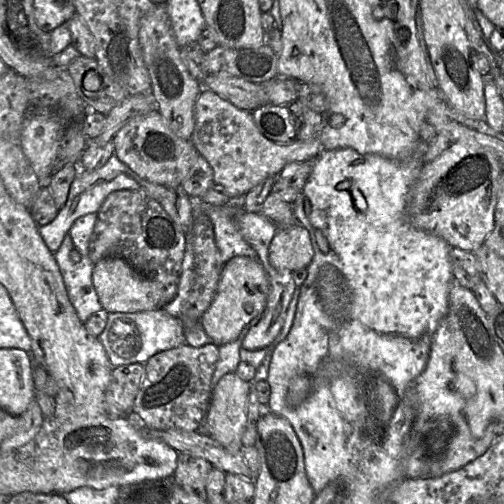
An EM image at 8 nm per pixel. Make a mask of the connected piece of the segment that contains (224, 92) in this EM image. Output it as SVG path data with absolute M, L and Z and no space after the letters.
M227 72L208 74L202 87L217 93L247 112L268 104L267 91L263 84L249 82Z

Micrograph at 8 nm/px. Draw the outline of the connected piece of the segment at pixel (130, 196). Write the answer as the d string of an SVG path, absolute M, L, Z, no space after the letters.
M124 189L111 192L96 213L96 223L88 244L88 256L92 263L96 264L107 257L122 258L145 277L160 283L164 287L164 300L171 302L177 294L186 251L185 235L179 225L159 202L137 190Z

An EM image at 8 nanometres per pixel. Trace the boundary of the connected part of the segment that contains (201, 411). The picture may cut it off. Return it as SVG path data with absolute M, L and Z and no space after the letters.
M182 344L155 354L145 364L144 378L132 411L137 413L151 429L198 431L212 399L211 380L218 356L219 348L214 344L198 348Z

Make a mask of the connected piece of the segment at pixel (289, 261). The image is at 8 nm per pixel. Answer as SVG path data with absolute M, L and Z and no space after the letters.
M299 223L279 227L269 246L269 263L277 270L307 269L313 256L310 235Z

